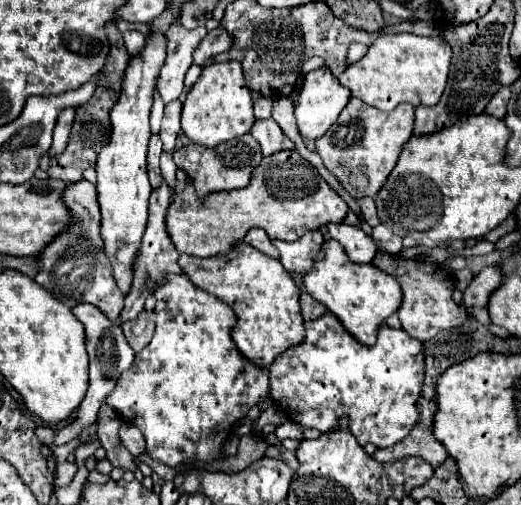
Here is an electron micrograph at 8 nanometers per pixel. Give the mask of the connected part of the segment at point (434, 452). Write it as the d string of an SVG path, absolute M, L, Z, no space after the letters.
M420 397L418 399L418 423L414 425L410 435L406 435L406 439L402 439L402 443L396 443L394 447L378 449L374 453L374 459L380 463L390 463L402 457L418 455L436 469L448 457L448 451L444 451L444 445L432 435L434 411L436 411L436 403Z

